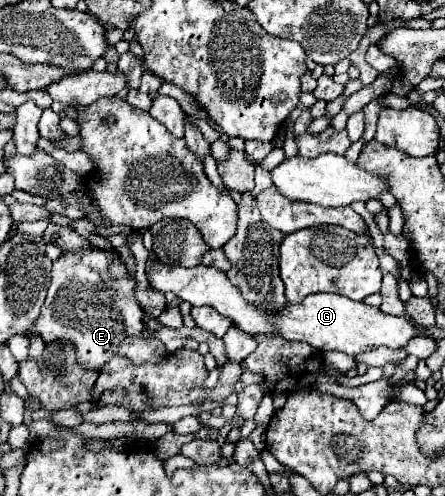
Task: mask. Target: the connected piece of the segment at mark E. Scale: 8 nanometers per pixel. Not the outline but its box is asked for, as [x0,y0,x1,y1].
[28,250,168,370]

